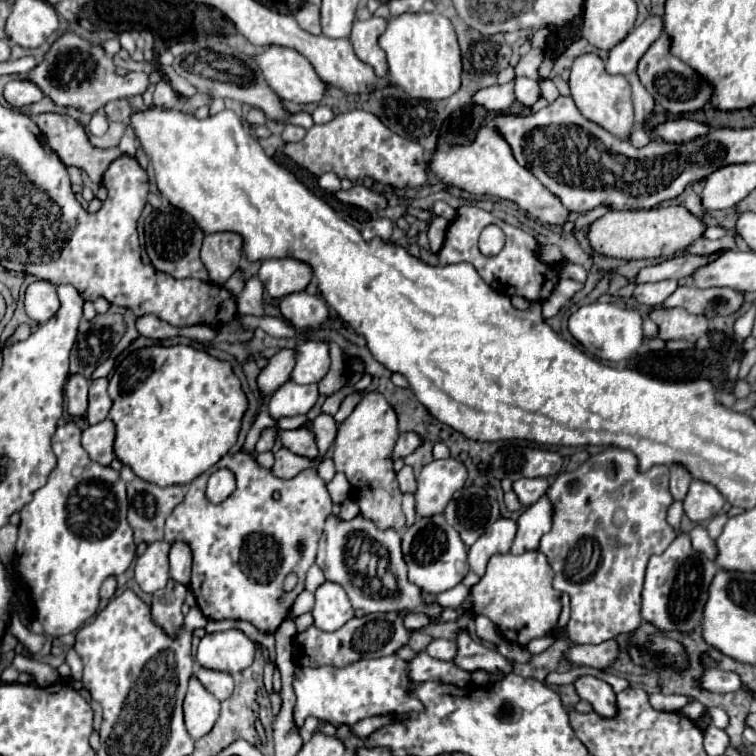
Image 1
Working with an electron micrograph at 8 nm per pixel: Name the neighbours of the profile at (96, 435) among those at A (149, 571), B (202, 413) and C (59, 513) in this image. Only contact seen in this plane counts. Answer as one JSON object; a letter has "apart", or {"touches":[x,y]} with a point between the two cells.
{"A":"apart","B":{"touches":[114,435]},"C":{"touches":[86,452]}}

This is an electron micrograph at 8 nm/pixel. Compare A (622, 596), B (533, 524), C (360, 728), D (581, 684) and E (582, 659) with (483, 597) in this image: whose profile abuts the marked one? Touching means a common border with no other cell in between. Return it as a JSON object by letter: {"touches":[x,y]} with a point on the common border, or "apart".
{"A":{"touches":[551,569]},"B":{"touches":[523,552]},"C":"apart","D":"apart","E":"apart"}

